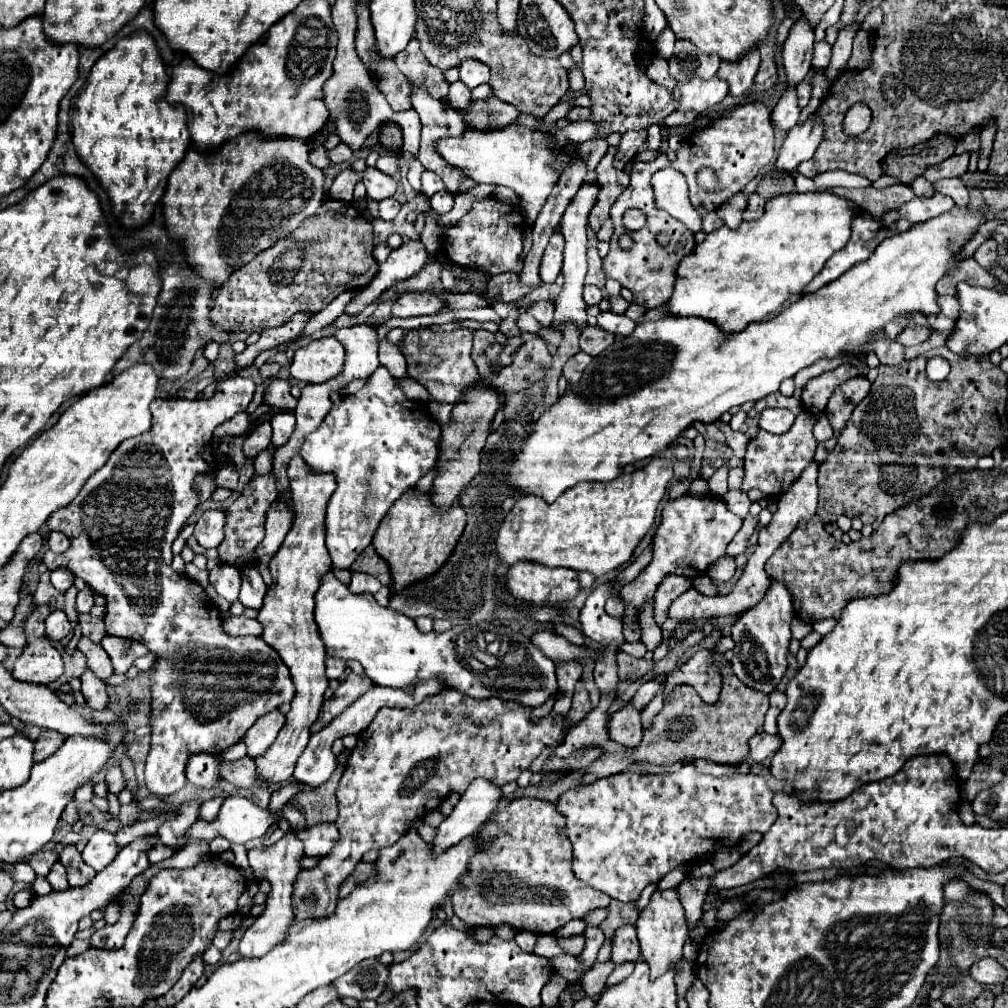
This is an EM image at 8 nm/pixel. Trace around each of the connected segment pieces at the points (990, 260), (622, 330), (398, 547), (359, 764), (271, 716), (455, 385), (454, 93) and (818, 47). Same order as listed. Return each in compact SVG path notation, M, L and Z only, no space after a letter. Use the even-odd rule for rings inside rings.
M987 240L987 242L983 242L979 248L977 248L977 252L975 252L975 260L979 262L979 266L981 268L985 268L985 270L991 270L991 268L995 268L997 266L997 242L995 240Z
M601 312L597 316L597 326L611 332L611 334L621 334L621 336L627 336L629 332L633 332L633 328L637 326L631 318L627 316L619 316L619 314L613 314L613 312Z
M415 486L409 488L409 492L405 492L385 514L385 520L381 520L373 538L375 550L381 552L391 568L393 588L405 588L405 584L417 582L437 572L437 568L455 548L465 528L465 520L467 516L459 500L453 504L453 508L445 508L445 512L441 512L441 508L433 508L429 492L419 492Z
M439 692L437 696L429 696L423 704L419 704L419 706L413 710L413 716L405 716L405 708L381 708L381 710L375 714L373 722L365 728L365 732L359 734L357 746L353 748L351 756L349 756L349 760L347 760L345 772L343 772L341 782L339 782L339 788L337 788L339 818L337 818L335 824L337 824L339 834L341 834L341 836L339 836L339 842L335 844L335 848L333 848L325 858L321 858L321 862L319 862L315 868L311 868L311 870L301 870L299 876L297 876L297 880L295 880L295 890L293 890L293 898L291 898L291 900L293 900L295 920L331 916L333 910L335 910L335 904L337 904L337 888L339 888L339 884L353 872L355 864L363 858L363 854L369 852L369 850L375 850L375 848L381 850L381 848L391 846L395 840L399 840L399 838L411 828L413 820L423 818L427 812L439 808L441 802L445 800L445 796L447 796L449 792L459 792L459 794L463 794L463 792L467 790L467 786L469 786L475 778L479 778L479 776L481 776L481 778L487 778L487 780L491 780L491 782L495 782L495 784L499 784L499 786L503 786L503 784L507 784L507 782L511 782L511 780L517 780L519 774L521 774L523 770L527 770L527 768L531 766L531 762L533 762L545 748L555 748L555 746L565 738L565 732L567 732L567 726L565 726L565 724L567 724L567 716L563 716L563 714L557 714L557 716L547 714L547 716L543 716L543 720L533 722L533 720L531 720L531 712L533 712L533 708L523 706L523 704L519 704L519 702L515 702L515 700L503 700L503 698L499 698L499 696L491 696L491 698L485 698L485 700L473 700L473 696L461 696L461 692Z
M273 710L261 718L247 730L243 742L247 746L247 754L251 758L257 758L269 750L273 740L277 738L279 730L283 726L283 714L279 710Z
M431 328L409 330L403 340L403 354L409 362L409 376L427 388L433 398L441 398L441 402L455 404L469 386L479 380L479 372L471 360L471 330L451 330L451 332L435 332Z
M460 80L450 84L447 103L455 110L467 110L471 103L471 91Z
M815 42L815 56L813 56L813 68L827 68L831 62L831 44Z

